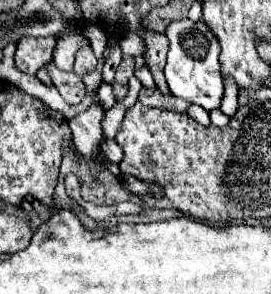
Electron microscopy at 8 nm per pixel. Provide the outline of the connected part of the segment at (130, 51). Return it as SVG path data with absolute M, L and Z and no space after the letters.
M129 31L121 37L121 51L127 53L127 55L137 55L137 57L143 57L145 53L145 43L141 37L137 37L137 33Z

